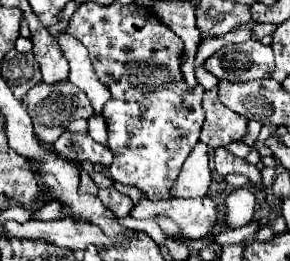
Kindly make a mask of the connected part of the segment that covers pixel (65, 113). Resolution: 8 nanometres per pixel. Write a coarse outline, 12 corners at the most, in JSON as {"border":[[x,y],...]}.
{"border":[[70,81],[38,83],[22,99],[34,131],[52,145],[74,119],[90,117]]}

